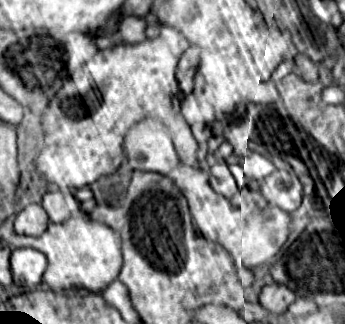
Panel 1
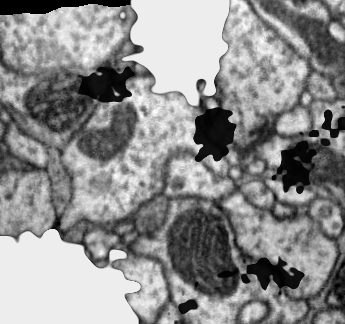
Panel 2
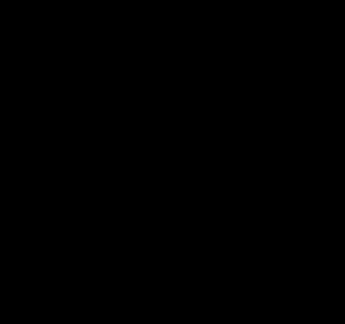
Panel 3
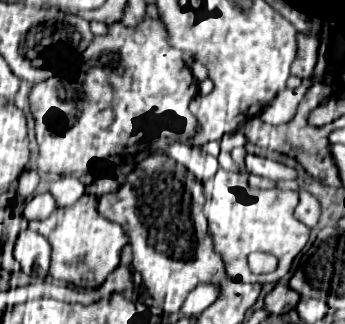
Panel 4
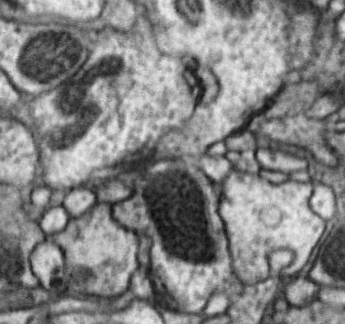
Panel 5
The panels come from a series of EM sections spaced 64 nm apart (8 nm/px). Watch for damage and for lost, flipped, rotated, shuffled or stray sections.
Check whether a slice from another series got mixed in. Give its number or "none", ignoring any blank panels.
none

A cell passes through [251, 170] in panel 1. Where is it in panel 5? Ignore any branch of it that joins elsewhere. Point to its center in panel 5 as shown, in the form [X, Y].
[272, 160]

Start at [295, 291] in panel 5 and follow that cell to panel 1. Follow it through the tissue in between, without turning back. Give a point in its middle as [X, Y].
[274, 299]

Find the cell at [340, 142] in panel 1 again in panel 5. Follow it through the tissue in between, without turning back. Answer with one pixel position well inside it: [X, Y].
[298, 129]

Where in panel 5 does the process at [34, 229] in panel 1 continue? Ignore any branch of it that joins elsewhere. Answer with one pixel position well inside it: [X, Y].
[54, 220]

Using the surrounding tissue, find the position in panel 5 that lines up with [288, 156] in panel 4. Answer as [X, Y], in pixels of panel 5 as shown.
[298, 148]

